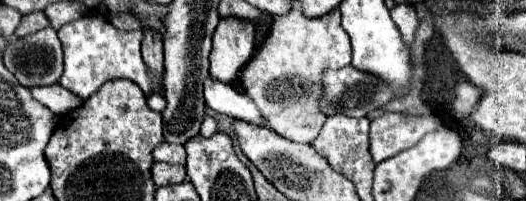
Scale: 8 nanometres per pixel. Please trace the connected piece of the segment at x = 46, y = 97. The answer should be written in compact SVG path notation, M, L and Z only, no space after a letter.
M51 85L51 87L35 87L33 97L43 103L45 107L49 107L53 113L63 115L67 111L77 109L83 101L79 101L79 97L73 97L73 93L67 93L67 89L59 87L59 85Z

